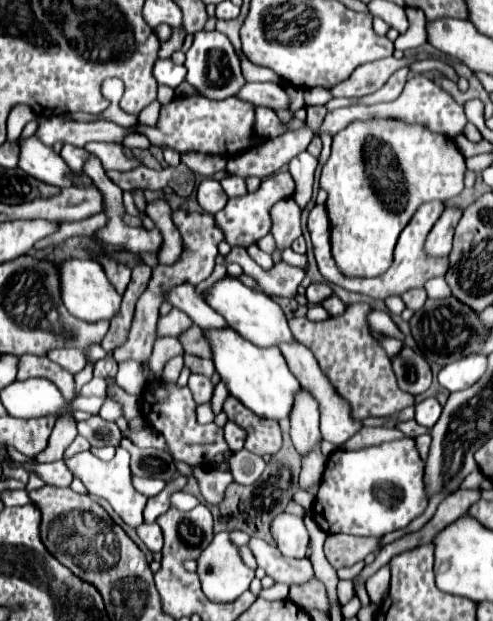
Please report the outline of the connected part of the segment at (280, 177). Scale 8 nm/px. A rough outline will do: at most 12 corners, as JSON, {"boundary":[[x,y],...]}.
{"boundary":[[288,171],[230,197],[214,217],[234,241],[270,231],[270,209],[294,195]]}

